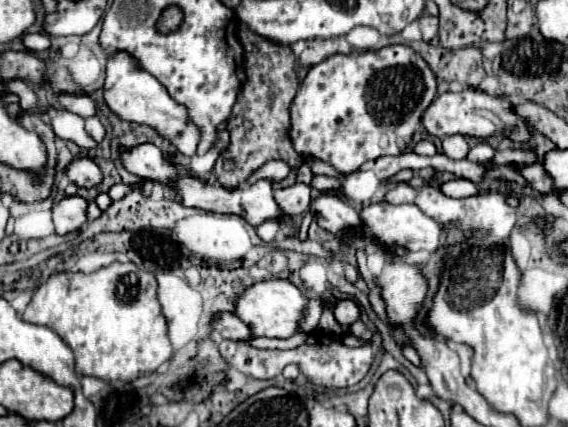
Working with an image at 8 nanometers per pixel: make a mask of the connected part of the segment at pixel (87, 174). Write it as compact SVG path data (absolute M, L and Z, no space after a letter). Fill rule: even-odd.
M76 157L66 165L66 175L70 183L78 187L96 187L102 181L100 167L88 157Z

